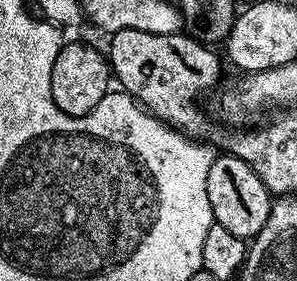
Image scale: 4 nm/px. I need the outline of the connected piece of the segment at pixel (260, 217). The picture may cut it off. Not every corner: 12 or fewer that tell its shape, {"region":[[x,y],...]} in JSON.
{"region":[[213,160],[207,176],[213,222],[254,238],[273,194],[250,163]]}

